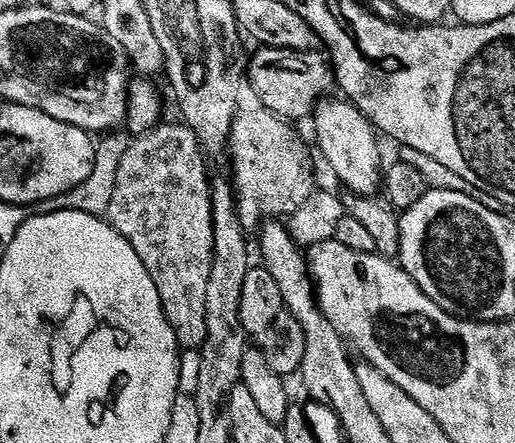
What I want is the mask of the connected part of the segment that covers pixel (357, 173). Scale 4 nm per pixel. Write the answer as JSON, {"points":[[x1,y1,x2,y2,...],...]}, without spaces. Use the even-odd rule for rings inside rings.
{"points":[[322,98,312,116,313,131,317,134,317,147,329,162,333,175,346,188,346,192,360,196,376,196,383,183,381,151,377,148,378,132,369,118,344,98]]}

